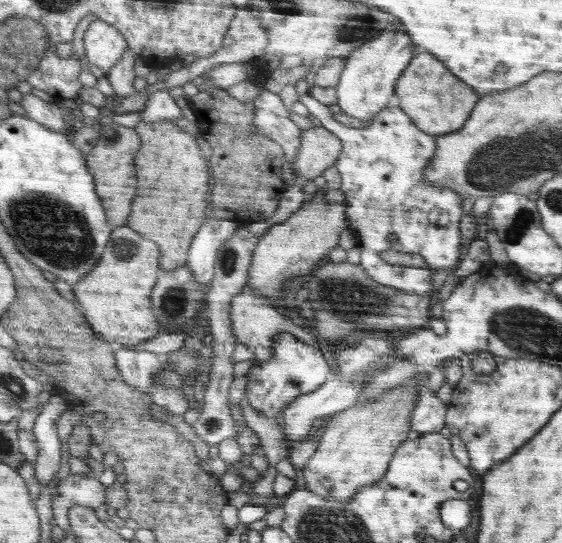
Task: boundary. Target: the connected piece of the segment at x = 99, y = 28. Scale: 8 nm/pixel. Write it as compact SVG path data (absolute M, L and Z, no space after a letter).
M101 19L88 25L84 45L87 59L105 73L115 67L128 51L128 41L120 30Z

